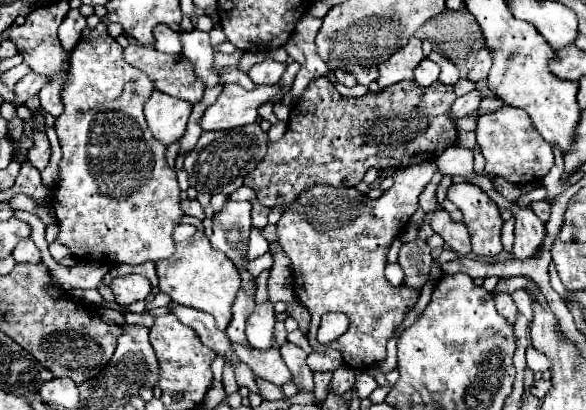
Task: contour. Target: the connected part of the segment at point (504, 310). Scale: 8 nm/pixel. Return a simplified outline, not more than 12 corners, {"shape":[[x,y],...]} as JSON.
{"shape":[[493,293],[497,311],[515,323],[517,307],[509,293]]}

